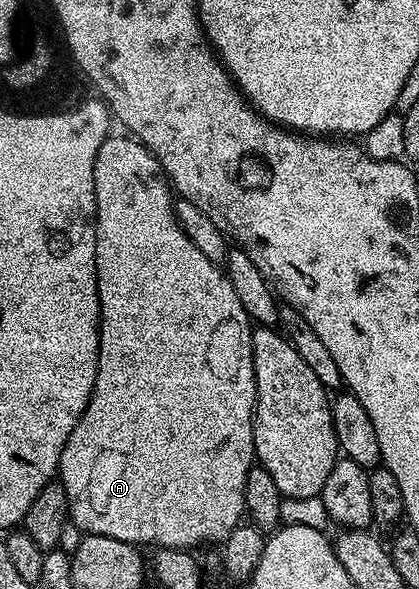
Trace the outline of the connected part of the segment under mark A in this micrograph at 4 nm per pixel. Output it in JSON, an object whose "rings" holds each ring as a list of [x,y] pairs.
{"rings":[[[108,136],[101,144],[101,148],[95,157],[95,163],[93,164],[95,235],[97,236],[95,267],[97,268],[97,288],[99,289],[99,363],[97,364],[97,380],[95,381],[95,387],[91,393],[89,404],[85,408],[85,412],[81,416],[77,428],[73,428],[73,436],[69,436],[69,440],[61,452],[61,460],[59,461],[59,469],[57,471],[57,482],[63,486],[64,494],[67,497],[66,513],[69,515],[70,521],[75,522],[83,534],[113,536],[113,540],[121,540],[122,542],[130,542],[132,544],[152,542],[152,547],[155,548],[167,547],[169,549],[184,551],[188,548],[193,548],[191,546],[197,545],[198,542],[216,542],[216,544],[222,544],[227,541],[229,532],[233,532],[233,528],[244,521],[245,507],[243,501],[245,500],[245,480],[249,476],[253,463],[256,461],[255,441],[253,440],[253,428],[255,427],[255,373],[253,372],[253,348],[255,345],[251,339],[253,323],[248,318],[245,308],[237,296],[237,292],[233,292],[233,284],[228,280],[226,273],[216,263],[211,262],[209,256],[205,256],[205,252],[201,252],[201,248],[197,248],[197,244],[193,244],[193,240],[189,240],[189,236],[185,234],[181,228],[181,224],[175,219],[173,190],[155,155],[134,137],[122,137],[115,138],[115,136]]]}

